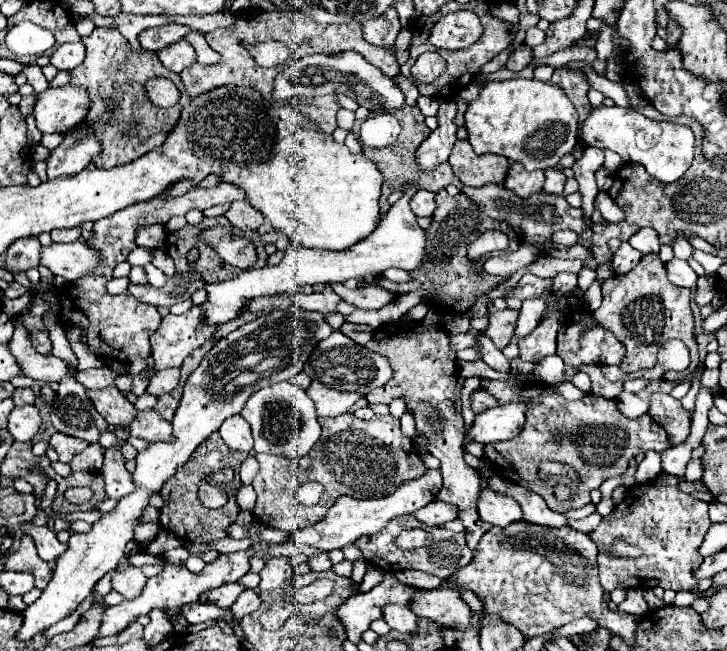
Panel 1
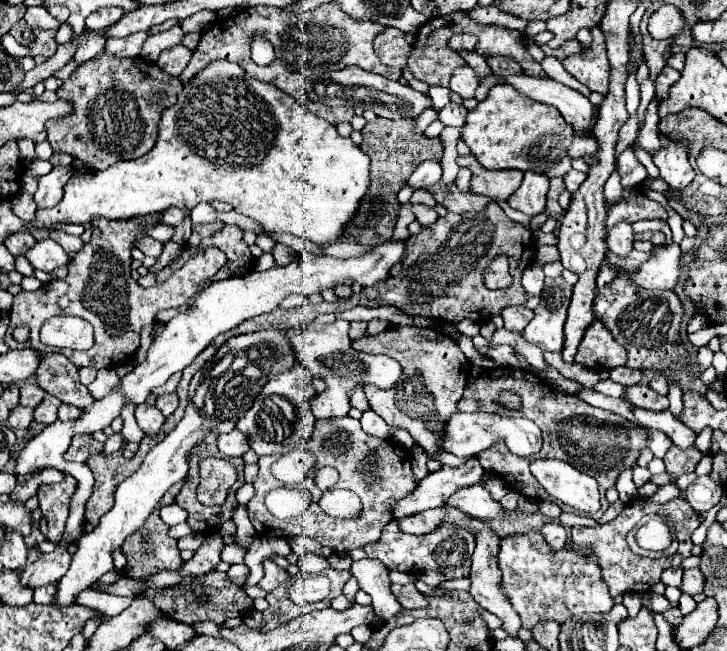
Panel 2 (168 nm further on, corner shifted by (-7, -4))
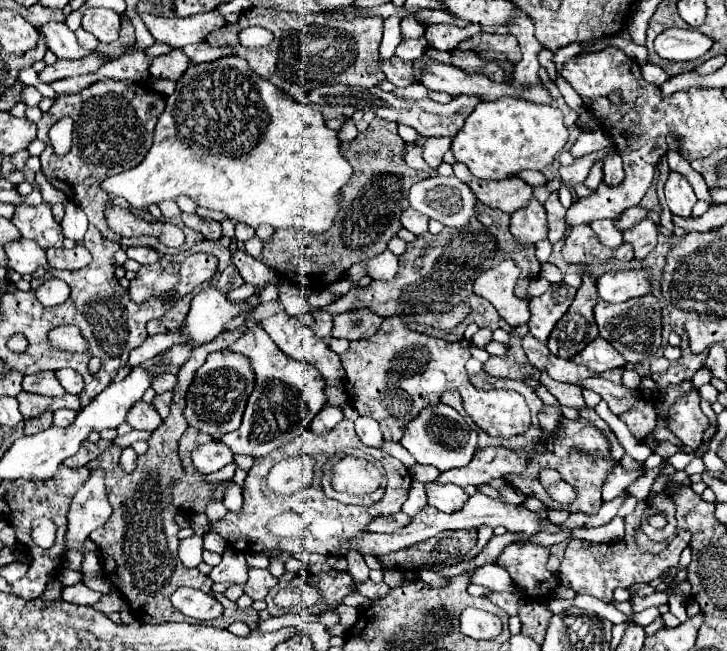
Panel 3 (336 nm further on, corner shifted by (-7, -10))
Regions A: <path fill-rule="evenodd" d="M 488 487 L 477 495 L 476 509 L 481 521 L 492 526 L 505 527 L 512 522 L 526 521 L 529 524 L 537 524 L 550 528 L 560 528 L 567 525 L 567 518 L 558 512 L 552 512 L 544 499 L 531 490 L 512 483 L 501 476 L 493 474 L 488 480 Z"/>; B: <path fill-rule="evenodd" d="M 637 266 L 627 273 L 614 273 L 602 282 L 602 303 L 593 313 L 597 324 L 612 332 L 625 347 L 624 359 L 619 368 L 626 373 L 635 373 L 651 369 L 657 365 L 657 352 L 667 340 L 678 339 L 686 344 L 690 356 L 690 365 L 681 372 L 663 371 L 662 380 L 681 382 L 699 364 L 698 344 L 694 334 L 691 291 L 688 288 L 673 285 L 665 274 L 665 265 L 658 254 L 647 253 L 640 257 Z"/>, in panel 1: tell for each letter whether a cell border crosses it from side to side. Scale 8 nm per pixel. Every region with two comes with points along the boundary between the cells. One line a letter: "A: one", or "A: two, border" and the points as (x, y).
A: two, border (488, 487), (510, 495), (519, 505), (523, 520)
B: one

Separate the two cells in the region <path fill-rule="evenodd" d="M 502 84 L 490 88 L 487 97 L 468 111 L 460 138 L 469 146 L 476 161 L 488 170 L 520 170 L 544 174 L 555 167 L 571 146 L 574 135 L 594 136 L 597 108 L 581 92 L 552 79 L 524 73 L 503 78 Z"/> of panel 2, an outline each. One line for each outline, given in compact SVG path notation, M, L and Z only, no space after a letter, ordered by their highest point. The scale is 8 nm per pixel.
M524 73L503 78L520 94L536 102L554 106L562 118L573 126L576 135L594 136L597 108L581 92L552 79L541 79Z
M497 84L490 88L487 97L478 102L477 107L468 111L466 121L461 129L460 138L469 146L476 161L488 170L520 170L522 172L536 172L544 174L555 167L571 146L576 132L573 126L562 118L562 114L554 106L536 102L509 84Z

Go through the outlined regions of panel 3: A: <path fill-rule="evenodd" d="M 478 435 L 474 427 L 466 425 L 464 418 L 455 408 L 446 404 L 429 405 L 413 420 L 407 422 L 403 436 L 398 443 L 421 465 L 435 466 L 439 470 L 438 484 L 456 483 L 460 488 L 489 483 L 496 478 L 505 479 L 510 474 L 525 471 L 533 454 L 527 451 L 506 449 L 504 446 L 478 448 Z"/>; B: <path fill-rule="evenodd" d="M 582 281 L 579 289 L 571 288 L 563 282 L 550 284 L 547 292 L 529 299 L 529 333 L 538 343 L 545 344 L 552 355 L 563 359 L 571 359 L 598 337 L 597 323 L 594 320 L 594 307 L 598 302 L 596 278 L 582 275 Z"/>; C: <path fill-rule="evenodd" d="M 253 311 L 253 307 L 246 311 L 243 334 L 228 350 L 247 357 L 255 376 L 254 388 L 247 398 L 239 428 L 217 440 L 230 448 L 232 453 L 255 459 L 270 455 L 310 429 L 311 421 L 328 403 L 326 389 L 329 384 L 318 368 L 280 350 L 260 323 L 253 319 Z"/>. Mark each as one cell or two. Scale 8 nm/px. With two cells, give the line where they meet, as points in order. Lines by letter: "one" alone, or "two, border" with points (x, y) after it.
A: two, border (477, 447), (470, 460), (464, 466), (446, 469), (440, 473)
B: two, border (577, 289), (570, 306), (550, 331), (546, 339), (546, 345)
C: one

